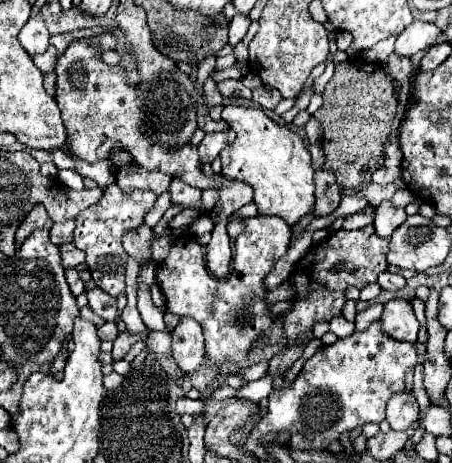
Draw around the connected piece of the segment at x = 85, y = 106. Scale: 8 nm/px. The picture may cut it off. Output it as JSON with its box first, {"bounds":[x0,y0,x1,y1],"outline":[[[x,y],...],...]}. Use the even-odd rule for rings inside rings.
{"bounds":[56,41,254,277],"outline":[[[76,41],[72,43],[66,53],[58,59],[56,63],[56,75],[58,75],[58,81],[56,81],[56,103],[62,111],[62,121],[64,121],[64,127],[66,127],[66,133],[68,133],[68,145],[70,145],[70,151],[80,157],[82,161],[88,161],[88,163],[94,163],[94,161],[100,161],[102,157],[110,157],[110,153],[114,149],[126,149],[134,161],[146,169],[160,169],[162,173],[168,173],[172,177],[178,177],[182,179],[184,183],[192,185],[192,187],[198,187],[198,189],[214,189],[218,191],[218,201],[212,209],[214,217],[216,217],[216,225],[212,229],[212,239],[208,243],[208,253],[206,253],[206,261],[208,261],[208,269],[212,271],[212,275],[216,277],[226,277],[230,273],[230,259],[232,259],[232,249],[230,249],[230,239],[226,235],[226,219],[236,213],[240,207],[248,205],[252,201],[252,195],[254,195],[254,189],[248,185],[248,183],[242,183],[242,181],[234,181],[234,179],[228,179],[224,175],[206,175],[200,167],[200,159],[198,159],[198,153],[196,153],[196,147],[190,147],[190,145],[184,145],[180,149],[168,149],[154,143],[150,145],[150,141],[144,137],[144,95],[140,93],[138,95],[138,89],[136,87],[130,87],[126,85],[126,79],[124,79],[124,71],[122,67],[118,65],[106,65],[104,61],[98,59],[98,55],[102,53],[100,47],[96,45],[88,45],[84,41]]]}

